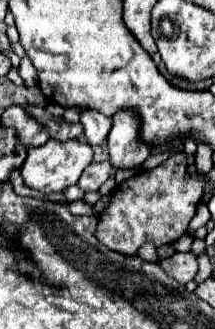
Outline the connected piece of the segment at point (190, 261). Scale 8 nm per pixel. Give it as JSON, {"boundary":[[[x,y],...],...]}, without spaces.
{"boundary":[[[178,252],[172,258],[164,258],[160,262],[160,266],[166,270],[168,276],[178,280],[180,284],[194,280],[194,276],[198,272],[198,262],[196,262],[196,256],[192,252],[186,252],[186,254]]]}

